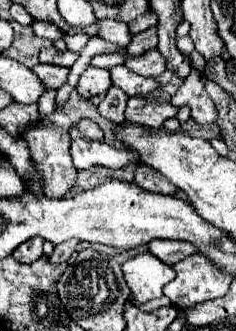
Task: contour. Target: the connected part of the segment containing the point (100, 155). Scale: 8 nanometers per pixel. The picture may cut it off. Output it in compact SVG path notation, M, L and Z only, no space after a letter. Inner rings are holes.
M82 137L72 139L70 155L74 159L76 169L90 169L94 165L104 165L104 167L110 167L110 169L118 169L118 167L124 167L130 161L138 159L134 151L114 149L106 143L88 141L88 139L82 139Z

